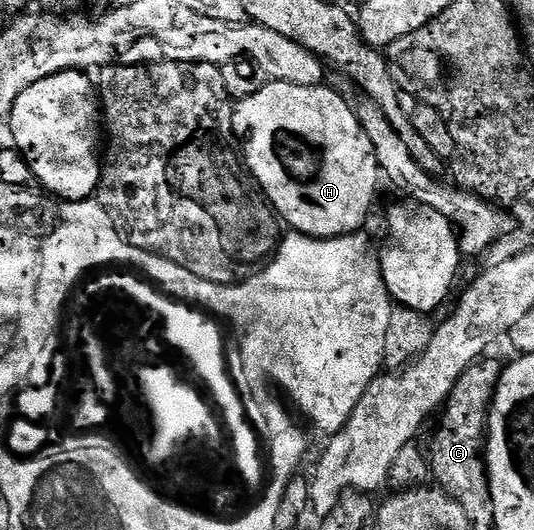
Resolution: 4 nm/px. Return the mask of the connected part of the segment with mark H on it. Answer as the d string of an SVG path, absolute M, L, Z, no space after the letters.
M269 81L265 85L265 89L261 89L261 93L253 93L253 97L245 97L238 100L234 104L235 112L233 113L233 129L235 130L235 138L241 144L241 154L246 162L247 170L250 171L255 182L259 184L262 192L267 197L267 202L275 208L280 220L284 224L287 223L292 232L301 235L311 235L314 239L335 239L339 235L349 235L360 230L359 227L367 219L367 214L371 211L371 202L375 199L375 190L379 187L379 179L381 183L381 172L379 162L373 153L373 145L369 141L369 137L365 137L365 129L361 129L361 125L355 116L355 108L349 102L346 103L341 96L335 91L330 91L330 86L321 87L302 87L301 85L289 85L288 83L277 83Z

